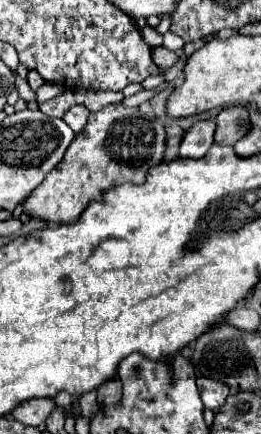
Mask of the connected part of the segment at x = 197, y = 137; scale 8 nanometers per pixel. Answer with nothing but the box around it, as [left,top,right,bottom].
[180,121,216,157]

